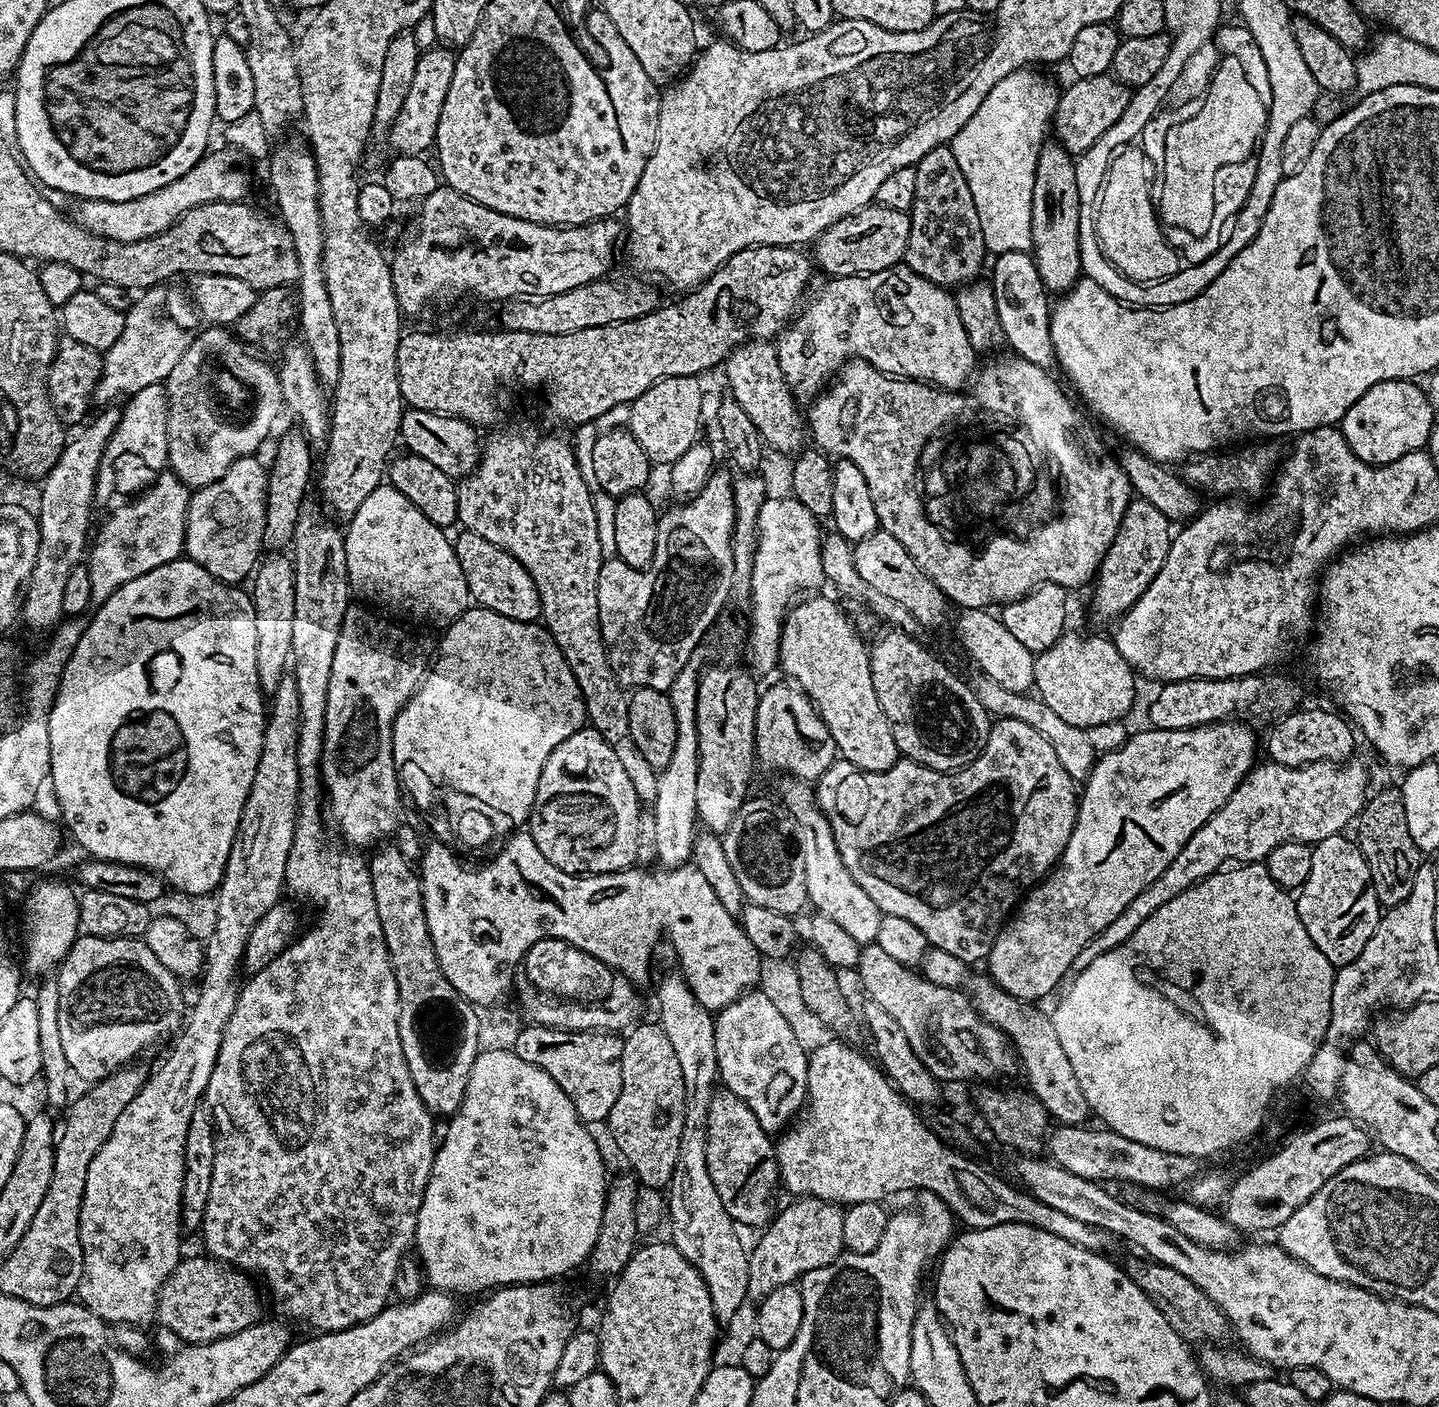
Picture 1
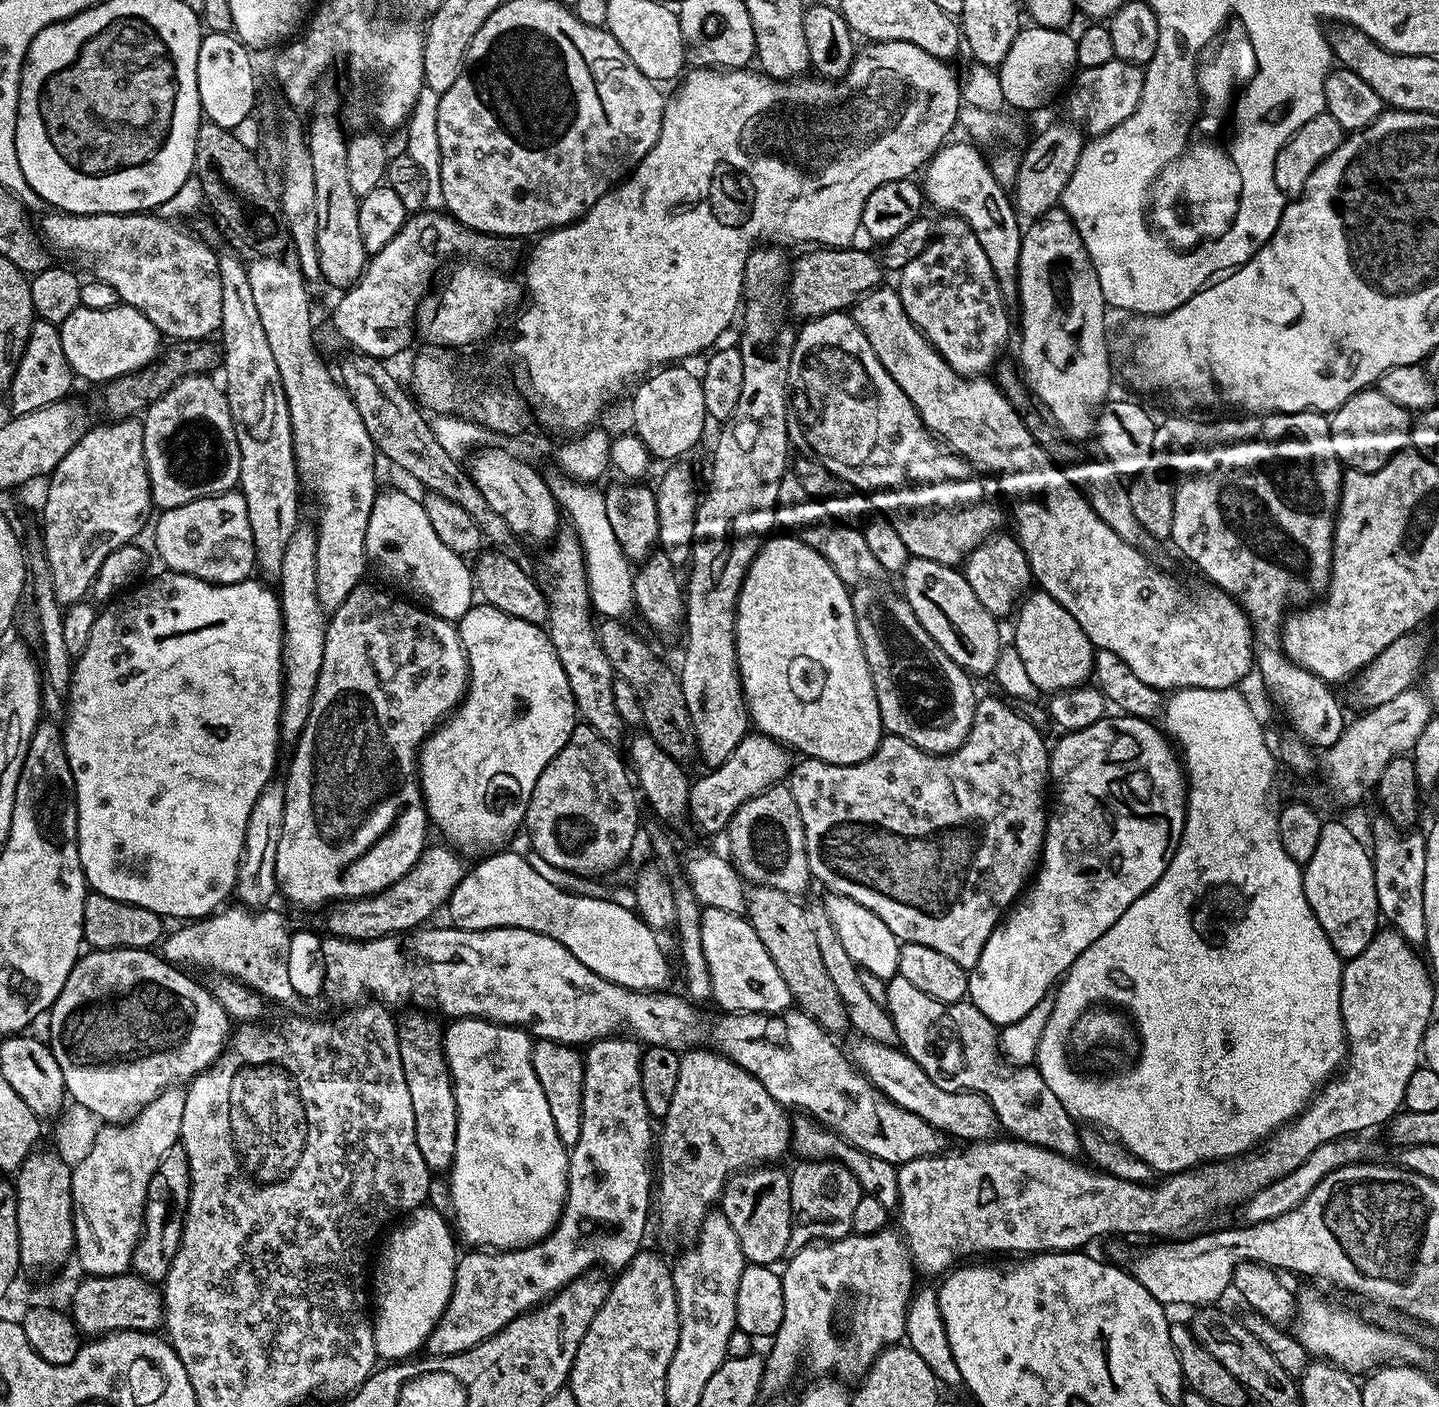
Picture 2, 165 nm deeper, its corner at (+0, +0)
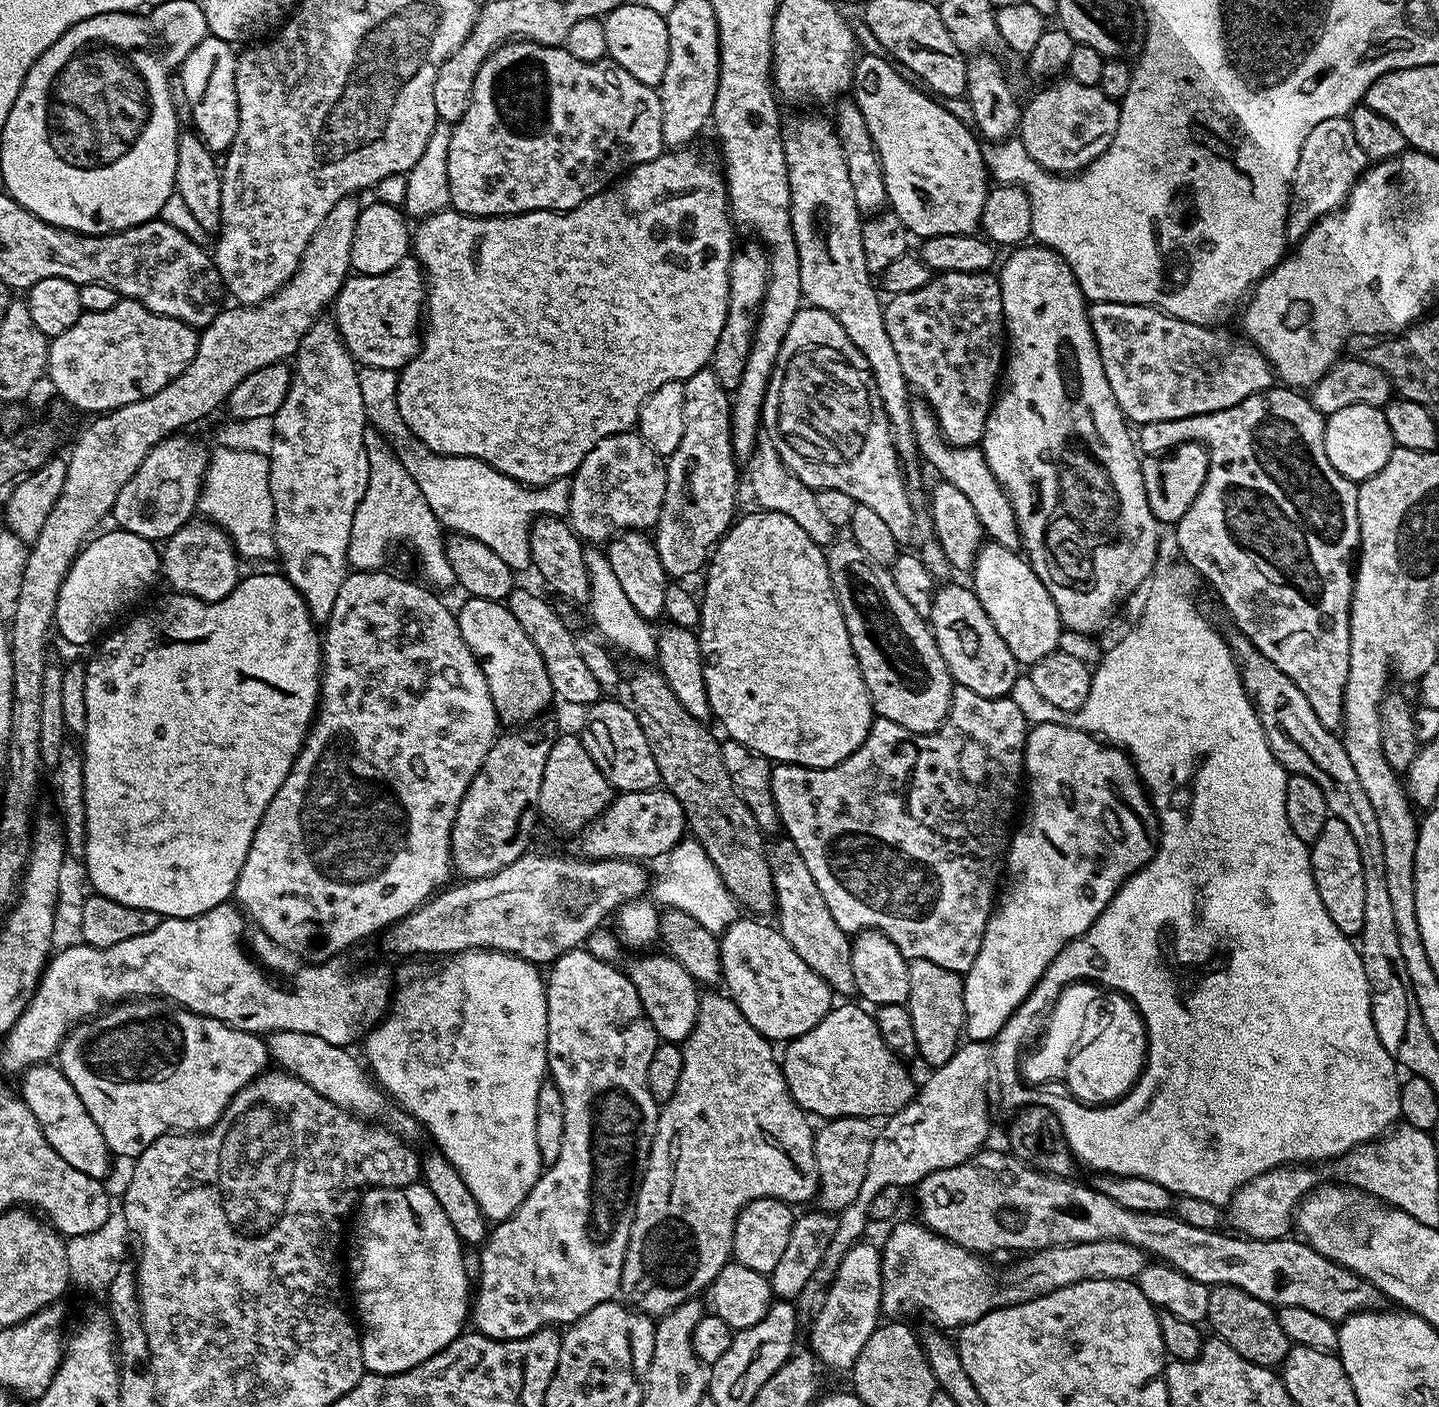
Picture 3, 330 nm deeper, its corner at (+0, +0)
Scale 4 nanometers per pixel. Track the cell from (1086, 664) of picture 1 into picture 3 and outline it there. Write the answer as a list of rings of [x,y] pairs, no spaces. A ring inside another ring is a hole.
[[[985,543],[976,554],[976,563],[970,569],[971,576],[972,591],[975,592],[978,602],[982,602],[982,610],[986,610],[986,614],[990,614],[990,622],[994,622],[994,630],[998,630],[998,634],[1002,634],[1002,642],[1006,642],[1006,646],[1010,646],[1010,654],[1014,654],[1017,665],[1034,665],[1043,656],[1055,652],[1061,647],[1062,625],[1058,606],[1054,606],[1054,598],[1050,598],[1046,586],[1042,586],[1038,574],[1034,574],[1034,570],[1023,555],[1017,554],[1013,549],[1001,544]]]

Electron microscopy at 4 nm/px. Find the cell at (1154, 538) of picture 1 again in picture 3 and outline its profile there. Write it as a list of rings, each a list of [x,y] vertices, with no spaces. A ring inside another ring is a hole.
[[[1200,442],[1178,444],[1159,454],[1148,454],[1140,461],[1142,482],[1146,486],[1146,502],[1161,525],[1175,526],[1182,514],[1190,510],[1194,498],[1202,490],[1208,473],[1208,449]]]

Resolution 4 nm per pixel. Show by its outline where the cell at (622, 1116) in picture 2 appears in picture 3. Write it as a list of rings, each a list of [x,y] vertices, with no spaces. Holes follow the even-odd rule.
[[[583,947],[572,948],[563,952],[557,960],[553,960],[546,972],[548,990],[548,1013],[546,1014],[546,1050],[548,1051],[548,1071],[551,1083],[558,1086],[562,1094],[562,1106],[566,1109],[566,1130],[562,1130],[562,1154],[558,1154],[555,1162],[541,1171],[538,1182],[526,1194],[522,1206],[513,1216],[499,1221],[489,1231],[488,1239],[479,1249],[482,1262],[482,1274],[474,1288],[474,1299],[470,1304],[470,1320],[475,1331],[481,1336],[489,1336],[492,1340],[517,1340],[533,1336],[539,1328],[567,1326],[582,1318],[594,1306],[604,1304],[613,1299],[620,1291],[622,1278],[622,1262],[626,1258],[626,1246],[630,1238],[630,1226],[636,1209],[636,1190],[644,1165],[648,1162],[648,1151],[652,1148],[652,1139],[656,1133],[656,1117],[658,1105],[650,1094],[646,1074],[650,1070],[650,1058],[654,1058],[654,1050],[658,1037],[650,1018],[639,1000],[638,990],[628,976],[627,971],[616,969],[615,963],[599,960]]]

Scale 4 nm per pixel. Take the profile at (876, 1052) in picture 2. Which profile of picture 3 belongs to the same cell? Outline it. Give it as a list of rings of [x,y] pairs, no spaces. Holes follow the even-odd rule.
[[[856,1002],[837,1003],[824,1015],[822,1022],[814,1026],[814,1030],[802,1034],[797,1040],[787,1041],[785,1048],[788,1049],[785,1050],[784,1056],[782,1052],[784,1081],[796,1105],[813,1117],[891,1118],[896,1113],[905,1111],[913,1103],[918,1089],[912,1085],[912,1076],[904,1065],[907,1063],[893,1054],[886,1046],[886,1042],[882,1042],[882,1034],[878,1034],[875,1015],[867,1007],[852,1003]]]

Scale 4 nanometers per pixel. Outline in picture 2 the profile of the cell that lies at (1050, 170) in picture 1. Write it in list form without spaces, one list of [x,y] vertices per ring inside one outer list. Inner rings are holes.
[[[1063,207],[1052,208],[1023,229],[1016,295],[1020,304],[1018,368],[1029,393],[1048,407],[1047,415],[1061,437],[1084,440],[1088,436],[1089,439],[1096,431],[1097,415],[1112,388],[1112,360],[1108,357],[1108,340],[1104,337],[1106,305],[1090,254],[1086,254],[1086,246]]]

